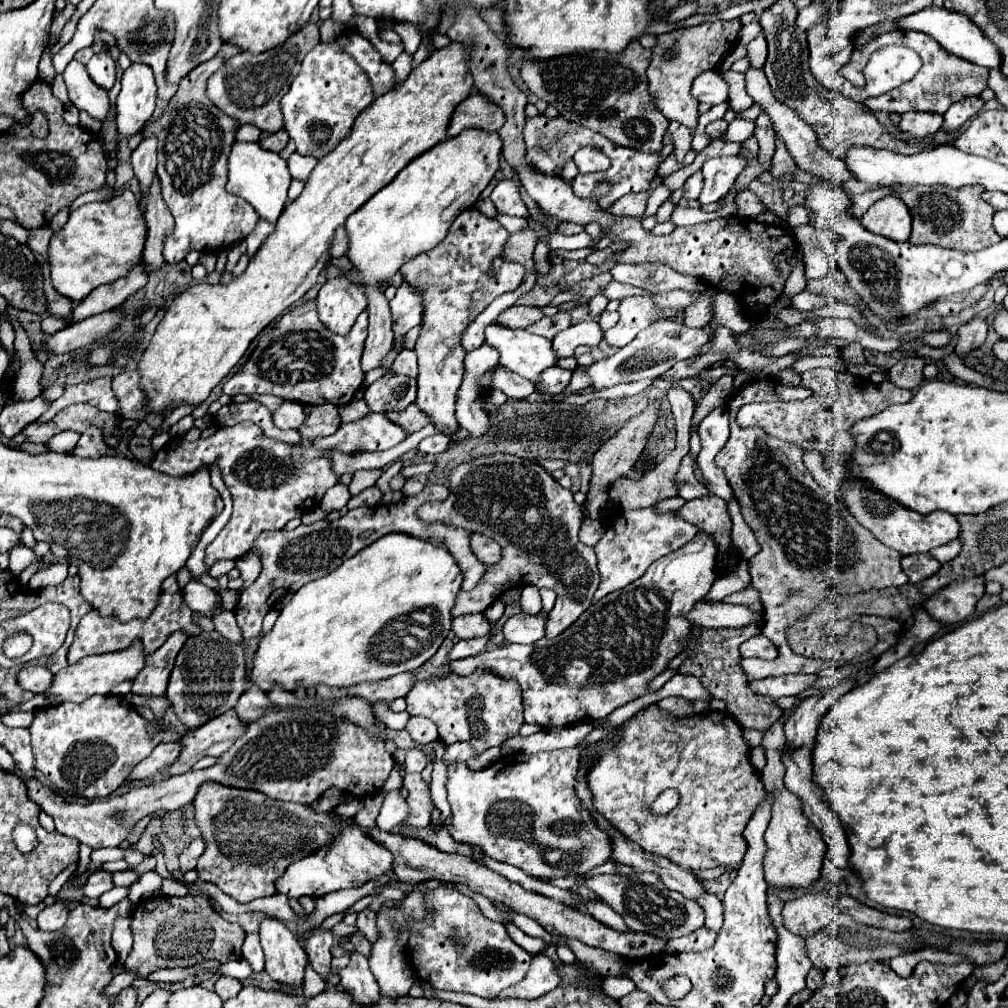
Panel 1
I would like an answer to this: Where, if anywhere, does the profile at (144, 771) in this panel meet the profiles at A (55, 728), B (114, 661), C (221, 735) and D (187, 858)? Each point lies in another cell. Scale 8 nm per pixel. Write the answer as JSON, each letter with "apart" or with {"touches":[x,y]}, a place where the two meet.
{"A":{"touches":[143,760]},"B":"apart","C":{"touches":[179,755]},"D":"apart"}

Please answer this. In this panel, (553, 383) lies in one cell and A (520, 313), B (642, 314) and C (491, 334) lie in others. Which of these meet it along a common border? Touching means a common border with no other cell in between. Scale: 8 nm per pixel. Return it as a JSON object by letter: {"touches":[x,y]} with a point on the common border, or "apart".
{"A":"apart","B":"apart","C":{"touches":[543,372]}}

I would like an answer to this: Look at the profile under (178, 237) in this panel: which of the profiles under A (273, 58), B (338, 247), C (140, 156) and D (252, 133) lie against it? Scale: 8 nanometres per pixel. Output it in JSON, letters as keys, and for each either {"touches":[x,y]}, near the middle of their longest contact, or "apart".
{"A":{"touches":[215,103]},"B":"apart","C":{"touches":[155,152]},"D":{"touches":[236,132]}}

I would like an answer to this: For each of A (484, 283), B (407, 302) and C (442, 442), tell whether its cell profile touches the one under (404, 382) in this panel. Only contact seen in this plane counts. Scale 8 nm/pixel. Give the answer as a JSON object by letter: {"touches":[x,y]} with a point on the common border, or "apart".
{"A":{"touches":[416,390]},"B":"apart","C":"apart"}

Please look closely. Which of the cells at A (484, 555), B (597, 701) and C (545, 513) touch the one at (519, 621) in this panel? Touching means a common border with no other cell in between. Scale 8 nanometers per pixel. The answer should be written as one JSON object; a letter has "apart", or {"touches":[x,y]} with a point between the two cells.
{"A":"apart","B":{"touches":[526,644]},"C":{"touches":[545,626]}}

